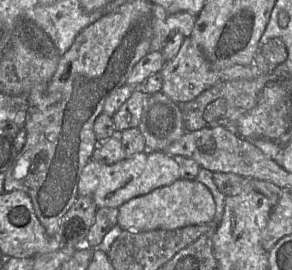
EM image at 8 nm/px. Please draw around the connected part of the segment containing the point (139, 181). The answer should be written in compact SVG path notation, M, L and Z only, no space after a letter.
M147 149L112 165L91 159L81 172L78 181L78 196L91 197L97 208L119 208L130 199L170 185L180 178L179 159L164 151Z

